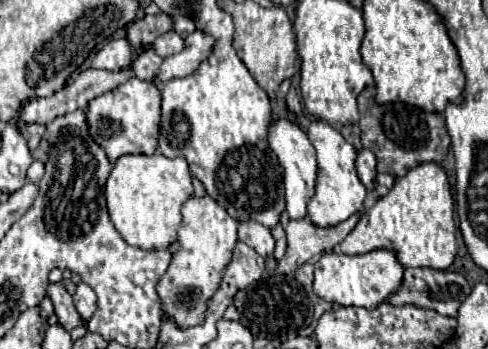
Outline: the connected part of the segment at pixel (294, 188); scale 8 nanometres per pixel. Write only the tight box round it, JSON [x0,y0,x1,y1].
[269,118,317,220]

